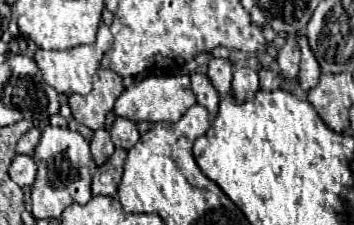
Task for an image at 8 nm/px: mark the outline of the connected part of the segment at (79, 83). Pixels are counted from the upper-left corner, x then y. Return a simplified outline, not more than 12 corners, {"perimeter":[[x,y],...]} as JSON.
{"perimeter":[[101,23],[93,45],[37,49],[45,83],[65,95],[87,95],[103,53],[113,45]]}

